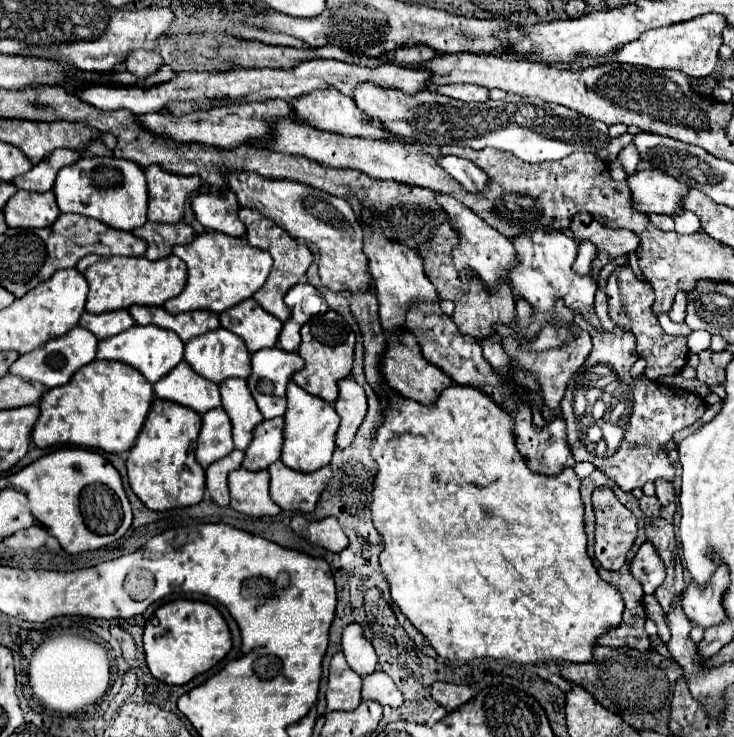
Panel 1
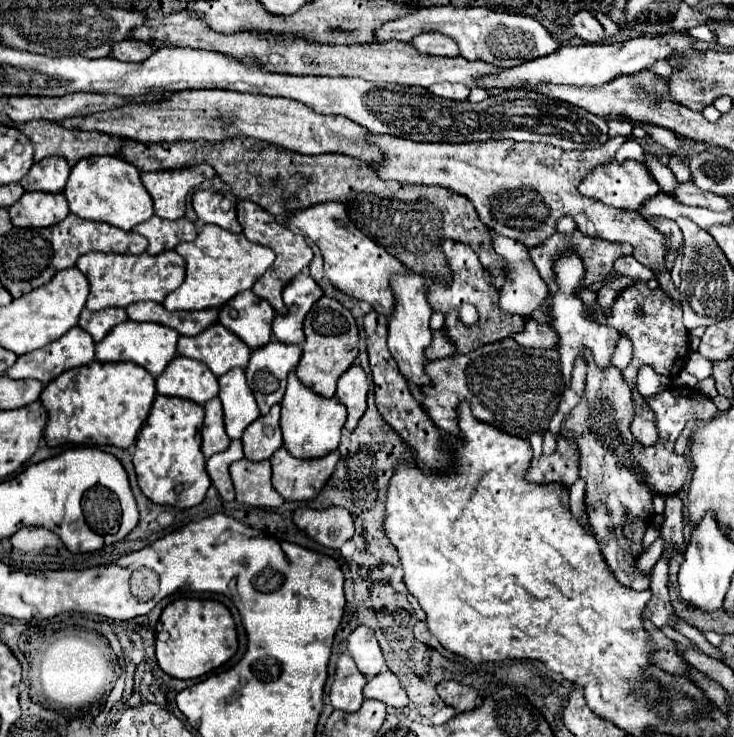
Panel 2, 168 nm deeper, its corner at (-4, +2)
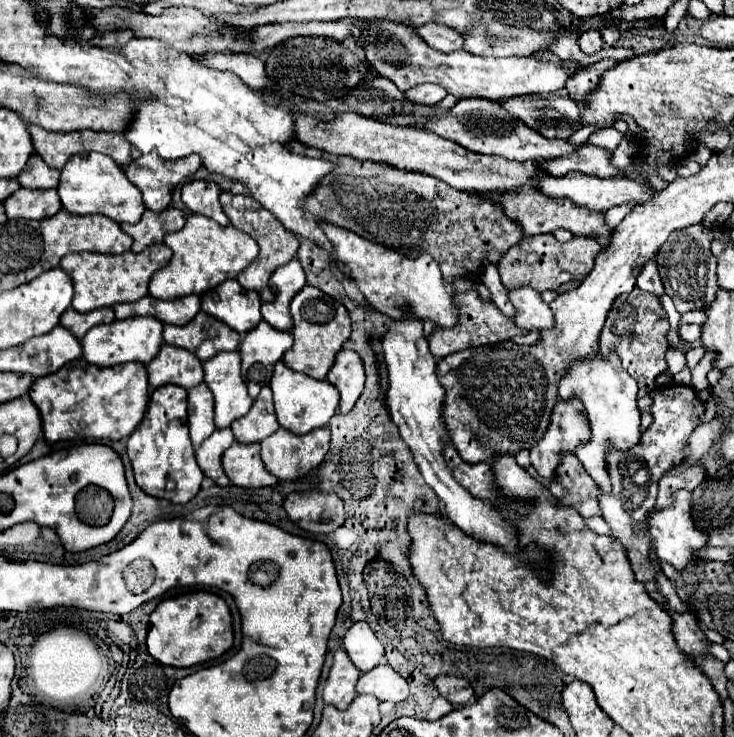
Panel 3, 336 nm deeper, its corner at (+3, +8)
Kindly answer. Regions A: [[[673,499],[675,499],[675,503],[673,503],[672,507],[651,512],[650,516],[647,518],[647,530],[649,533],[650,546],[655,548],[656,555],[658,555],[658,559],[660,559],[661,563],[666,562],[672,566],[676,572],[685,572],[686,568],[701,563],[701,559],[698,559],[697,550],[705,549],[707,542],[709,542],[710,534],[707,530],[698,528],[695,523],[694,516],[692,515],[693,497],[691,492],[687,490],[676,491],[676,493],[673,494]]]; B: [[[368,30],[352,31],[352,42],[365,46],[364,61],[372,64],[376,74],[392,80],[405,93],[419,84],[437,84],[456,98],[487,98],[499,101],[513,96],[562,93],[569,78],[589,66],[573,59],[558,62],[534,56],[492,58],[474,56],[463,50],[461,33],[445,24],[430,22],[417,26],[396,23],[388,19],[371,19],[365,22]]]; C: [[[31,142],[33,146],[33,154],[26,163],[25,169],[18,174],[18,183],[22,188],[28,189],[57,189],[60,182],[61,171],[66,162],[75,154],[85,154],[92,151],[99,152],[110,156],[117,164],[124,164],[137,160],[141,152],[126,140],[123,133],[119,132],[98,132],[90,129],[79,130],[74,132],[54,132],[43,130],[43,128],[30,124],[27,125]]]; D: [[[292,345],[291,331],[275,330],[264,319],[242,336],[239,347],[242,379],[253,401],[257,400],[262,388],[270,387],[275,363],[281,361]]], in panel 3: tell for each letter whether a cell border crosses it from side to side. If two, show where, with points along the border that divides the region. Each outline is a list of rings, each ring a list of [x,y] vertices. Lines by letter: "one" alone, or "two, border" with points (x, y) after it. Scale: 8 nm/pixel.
A: one
B: two, border (416, 29), (417, 35), (434, 49), (445, 53), (462, 49)
C: two, border (33, 153), (36, 153), (49, 165), (60, 171)
D: one

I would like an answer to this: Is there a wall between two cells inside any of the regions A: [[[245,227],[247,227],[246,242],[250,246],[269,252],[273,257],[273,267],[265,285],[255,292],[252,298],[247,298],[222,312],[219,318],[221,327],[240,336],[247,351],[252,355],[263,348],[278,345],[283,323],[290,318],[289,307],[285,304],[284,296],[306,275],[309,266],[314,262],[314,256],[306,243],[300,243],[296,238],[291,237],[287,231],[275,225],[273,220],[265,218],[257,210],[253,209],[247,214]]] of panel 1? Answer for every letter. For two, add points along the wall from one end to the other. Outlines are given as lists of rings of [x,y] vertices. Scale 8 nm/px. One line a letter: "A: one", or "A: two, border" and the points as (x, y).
A: two, border (252, 298), (267, 311), (282, 323)

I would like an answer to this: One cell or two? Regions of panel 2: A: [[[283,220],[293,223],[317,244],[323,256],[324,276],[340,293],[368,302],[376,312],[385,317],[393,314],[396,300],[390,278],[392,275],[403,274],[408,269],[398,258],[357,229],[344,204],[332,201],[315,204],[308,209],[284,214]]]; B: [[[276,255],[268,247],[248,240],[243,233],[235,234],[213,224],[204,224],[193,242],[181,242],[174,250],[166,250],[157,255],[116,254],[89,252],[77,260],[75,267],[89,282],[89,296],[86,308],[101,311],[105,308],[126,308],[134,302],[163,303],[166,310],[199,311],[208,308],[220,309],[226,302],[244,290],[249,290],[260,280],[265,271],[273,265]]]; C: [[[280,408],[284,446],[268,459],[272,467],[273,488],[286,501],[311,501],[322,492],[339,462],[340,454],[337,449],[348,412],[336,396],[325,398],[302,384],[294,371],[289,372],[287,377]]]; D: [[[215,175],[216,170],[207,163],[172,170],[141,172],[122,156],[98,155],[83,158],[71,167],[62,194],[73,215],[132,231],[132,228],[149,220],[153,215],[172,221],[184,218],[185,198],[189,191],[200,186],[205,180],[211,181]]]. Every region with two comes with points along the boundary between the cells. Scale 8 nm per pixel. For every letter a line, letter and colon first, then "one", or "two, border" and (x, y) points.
A: one
B: two, border (174, 250), (184, 260), (184, 275), (180, 284), (162, 300), (163, 302)
C: two, border (284, 445), (292, 455), (301, 458), (315, 458), (336, 450)
D: two, border (141, 172), (139, 174), (140, 181), (152, 200), (154, 214)

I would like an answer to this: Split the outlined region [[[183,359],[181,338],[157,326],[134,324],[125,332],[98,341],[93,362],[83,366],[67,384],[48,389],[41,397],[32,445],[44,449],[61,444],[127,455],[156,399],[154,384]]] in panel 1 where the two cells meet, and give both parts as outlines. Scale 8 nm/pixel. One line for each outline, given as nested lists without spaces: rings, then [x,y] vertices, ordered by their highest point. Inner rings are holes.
[[[134,324],[125,332],[98,341],[96,359],[125,362],[141,372],[147,381],[154,385],[184,359],[184,343],[172,330],[152,325]]]
[[[95,359],[67,384],[48,389],[41,397],[40,414],[31,434],[32,445],[44,449],[61,444],[125,456],[135,444],[156,399],[153,386],[125,362]]]

